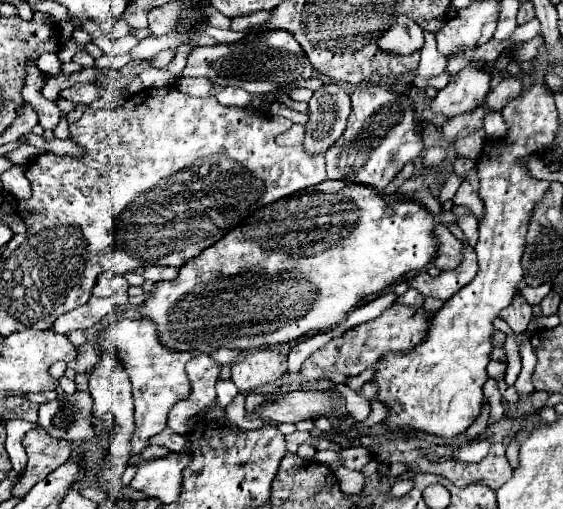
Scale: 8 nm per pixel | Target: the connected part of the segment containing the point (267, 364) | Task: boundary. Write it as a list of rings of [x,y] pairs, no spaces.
[[[251,350],[241,362],[231,366],[231,380],[241,394],[251,394],[255,388],[279,380],[287,372],[287,356],[271,350]]]

